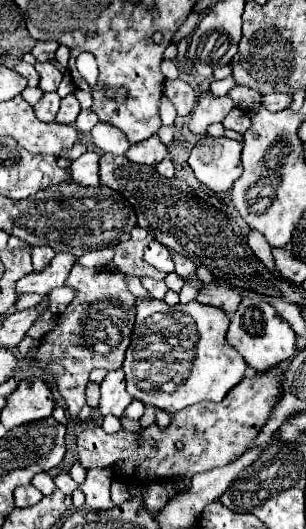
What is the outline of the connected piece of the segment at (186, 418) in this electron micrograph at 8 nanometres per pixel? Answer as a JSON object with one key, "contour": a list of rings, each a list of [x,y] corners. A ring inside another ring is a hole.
{"contour":[[[271,367],[269,371],[255,371],[237,383],[221,403],[197,403],[171,415],[169,427],[161,429],[157,423],[141,427],[139,431],[121,429],[117,433],[105,433],[101,425],[87,423],[77,437],[79,461],[85,469],[111,469],[121,483],[147,487],[155,481],[165,483],[171,479],[191,479],[197,473],[205,473],[215,467],[225,467],[239,459],[257,439],[259,429],[269,421],[277,399],[281,399],[281,387],[285,383],[283,369]],[[175,441],[183,443],[183,451],[175,449]]]}

